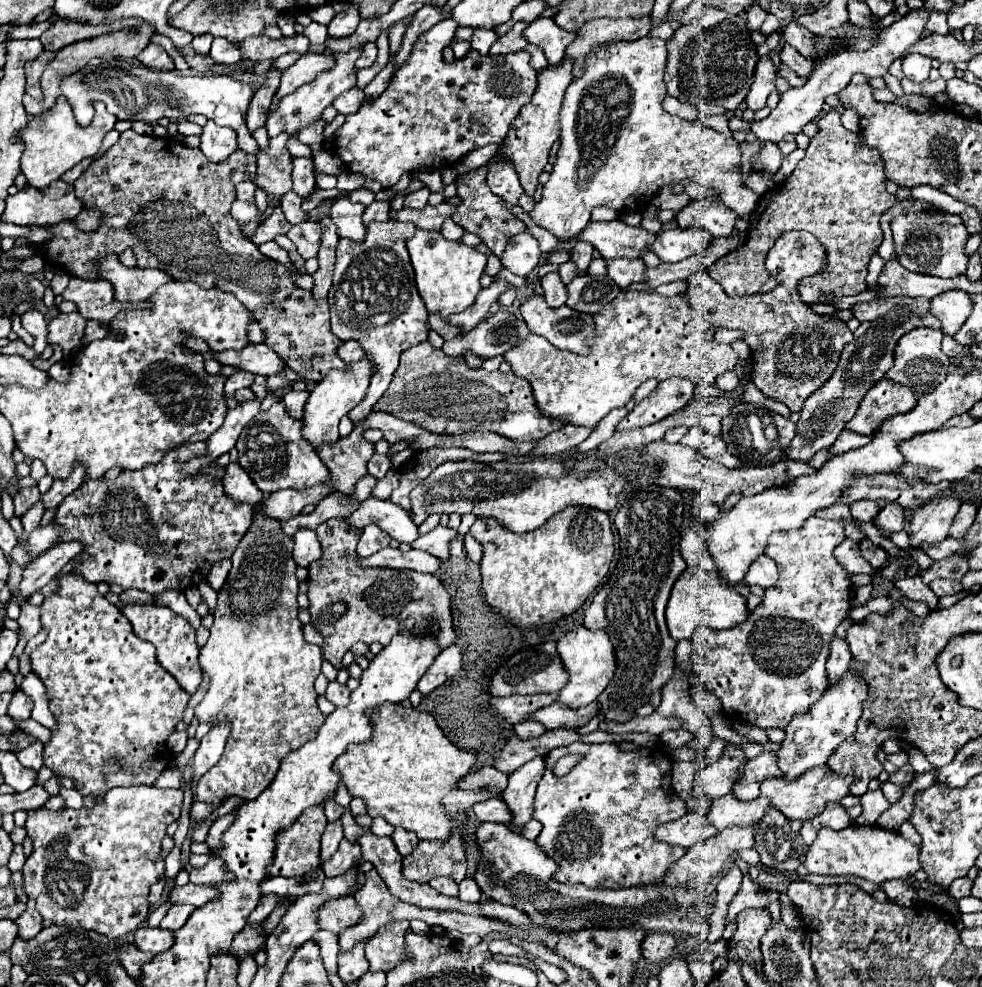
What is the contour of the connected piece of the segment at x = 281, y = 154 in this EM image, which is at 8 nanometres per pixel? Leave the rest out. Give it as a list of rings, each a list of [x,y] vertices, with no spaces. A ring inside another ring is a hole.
[[[278,134],[276,138],[270,138],[268,148],[260,148],[256,154],[258,170],[254,184],[274,198],[284,196],[284,192],[292,188],[292,156],[286,148],[286,140],[286,134]]]

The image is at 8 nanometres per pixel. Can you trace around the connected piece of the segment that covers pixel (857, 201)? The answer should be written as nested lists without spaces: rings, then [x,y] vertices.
[[[832,110],[824,118],[818,120],[820,132],[810,140],[810,146],[806,150],[806,156],[798,162],[790,178],[786,178],[784,184],[776,186],[774,190],[766,192],[760,196],[758,202],[758,214],[754,210],[746,244],[740,250],[734,250],[726,256],[722,256],[718,262],[714,262],[708,268],[708,274],[724,288],[726,294],[730,296],[748,296],[756,294],[760,286],[770,278],[764,260],[766,252],[774,246],[774,242],[790,230],[806,230],[814,234],[824,250],[826,250],[826,266],[820,274],[814,274],[812,278],[804,278],[800,282],[802,290],[802,300],[808,302],[818,302],[818,296],[832,292],[836,298],[838,296],[852,296],[858,292],[866,290],[866,274],[868,274],[868,262],[876,248],[882,242],[882,228],[880,228],[880,216],[896,204],[896,198],[886,192],[886,176],[884,176],[884,160],[876,148],[870,148],[866,144],[858,142],[858,134],[846,130],[840,122],[840,112]]]

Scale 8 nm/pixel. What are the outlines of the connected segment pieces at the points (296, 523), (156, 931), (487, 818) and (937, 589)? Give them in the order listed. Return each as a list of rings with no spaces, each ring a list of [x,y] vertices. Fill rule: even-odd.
[[[328,496],[328,498],[324,498],[324,500],[316,506],[316,510],[314,510],[312,514],[308,514],[308,516],[298,514],[298,516],[282,522],[282,530],[284,530],[284,534],[288,534],[288,536],[294,536],[296,530],[300,530],[300,528],[312,528],[312,530],[314,530],[318,524],[322,524],[322,522],[328,520],[328,518],[334,518],[334,516],[348,518],[358,506],[360,506],[360,502],[358,502],[354,496],[352,496],[352,500],[350,500],[348,504],[344,504],[344,506],[342,506],[342,502],[340,502],[340,496],[336,496],[336,498],[334,498],[334,496]]]
[[[142,926],[134,934],[134,944],[142,952],[152,952],[152,954],[158,956],[158,954],[166,952],[174,944],[174,934],[170,934],[170,930]]]
[[[500,798],[478,802],[478,804],[472,806],[472,812],[474,812],[474,816],[480,822],[502,822],[502,824],[508,824],[510,818],[512,818],[508,806]]]
[[[938,578],[938,580],[930,582],[930,588],[932,588],[932,592],[934,592],[938,598],[942,598],[942,596],[960,592],[960,590],[962,590],[962,584],[956,582],[956,580],[942,580],[942,578]]]

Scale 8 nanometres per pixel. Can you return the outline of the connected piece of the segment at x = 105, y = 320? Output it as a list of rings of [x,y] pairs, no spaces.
[[[72,276],[62,298],[76,302],[82,318],[96,320],[100,324],[110,324],[116,318],[116,314],[126,308],[150,310],[150,302],[138,302],[138,304],[118,302],[114,298],[112,284],[106,280],[82,280]]]

